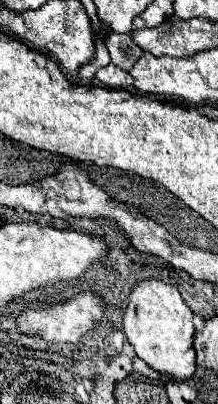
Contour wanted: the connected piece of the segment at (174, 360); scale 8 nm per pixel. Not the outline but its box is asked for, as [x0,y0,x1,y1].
[124,279,194,381]

